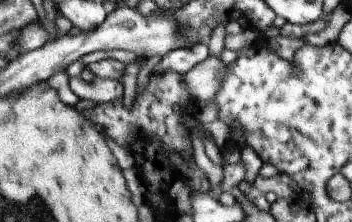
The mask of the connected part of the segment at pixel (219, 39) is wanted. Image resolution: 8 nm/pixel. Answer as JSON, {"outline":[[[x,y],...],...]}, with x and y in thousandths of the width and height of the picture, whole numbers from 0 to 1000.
{"outline":[[[619,113],[608,135],[594,252],[537,324],[517,333],[537,383],[545,459],[605,446],[648,338],[648,288],[628,270],[628,234],[642,216],[642,162],[634,149],[639,113]]]}

